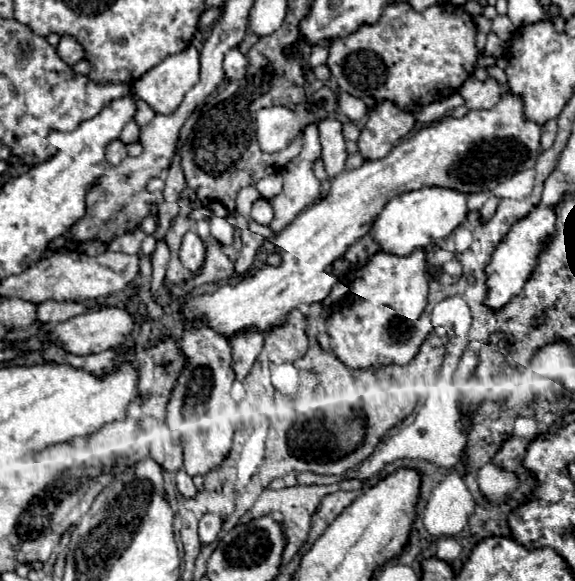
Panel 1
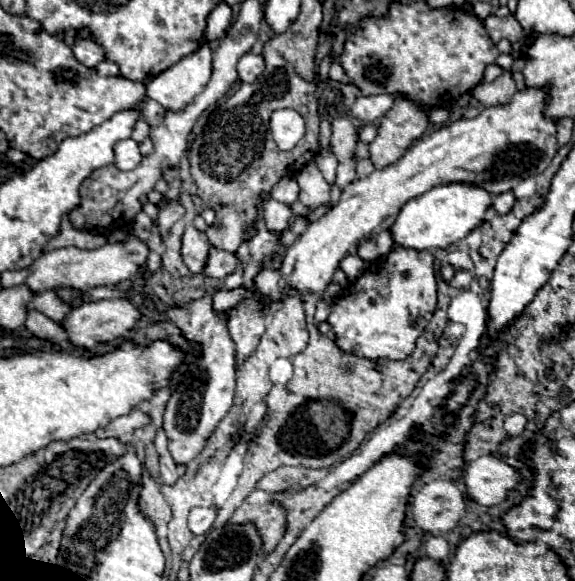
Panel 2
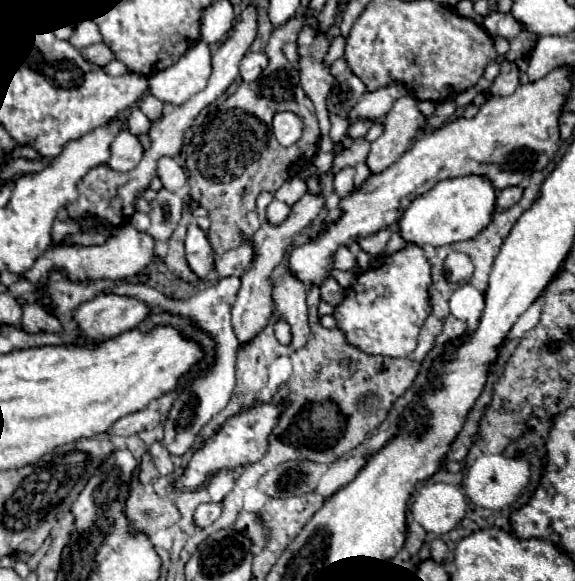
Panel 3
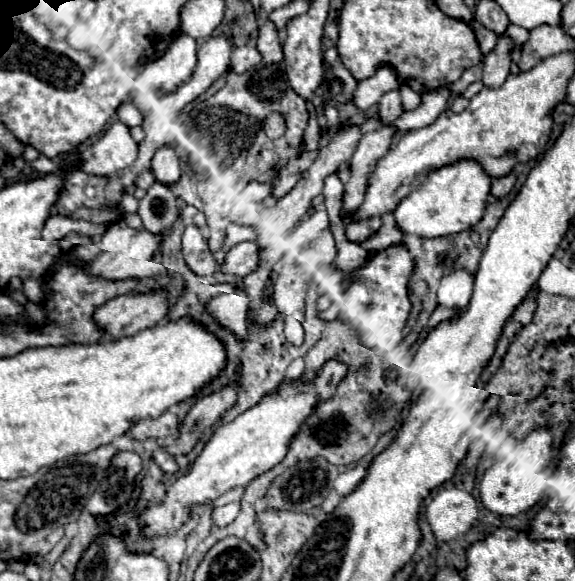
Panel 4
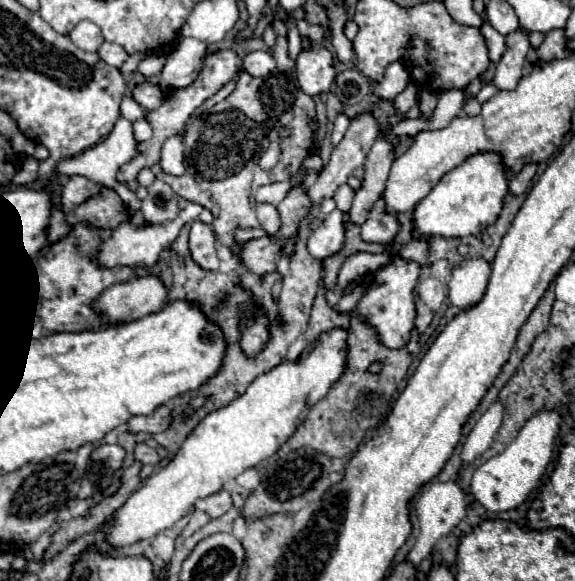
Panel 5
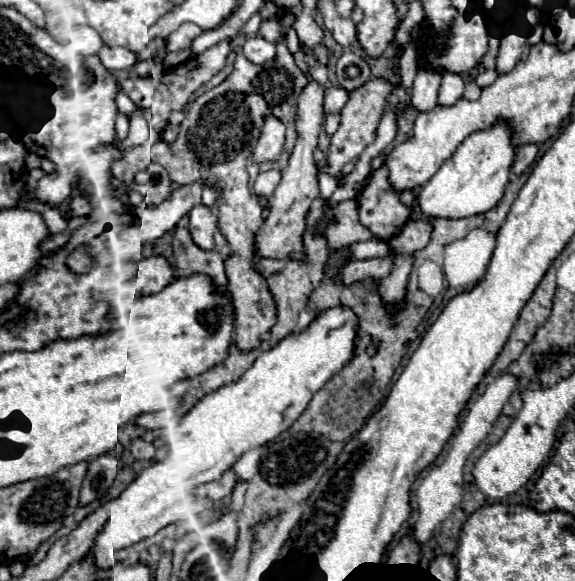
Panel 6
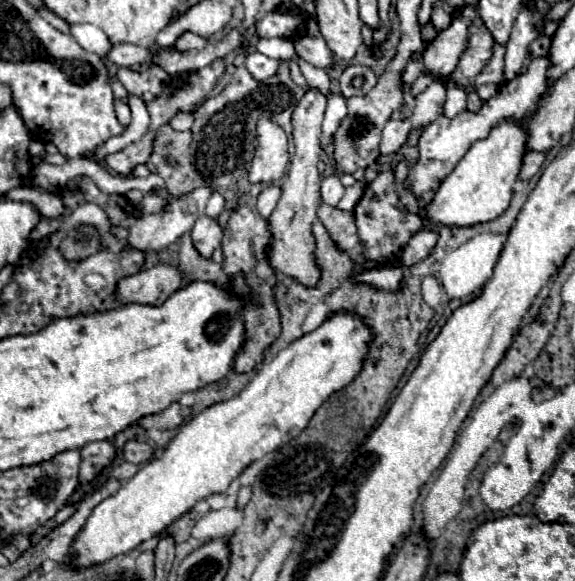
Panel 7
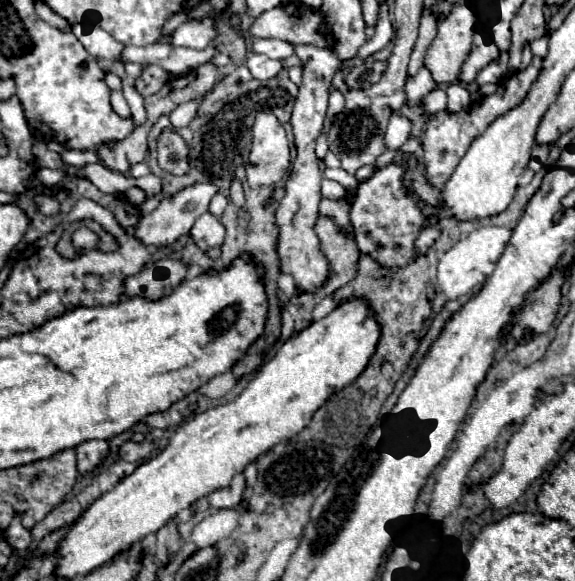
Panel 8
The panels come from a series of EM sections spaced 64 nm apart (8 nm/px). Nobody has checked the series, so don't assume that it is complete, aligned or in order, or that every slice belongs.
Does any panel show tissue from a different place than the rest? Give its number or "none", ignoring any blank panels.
none

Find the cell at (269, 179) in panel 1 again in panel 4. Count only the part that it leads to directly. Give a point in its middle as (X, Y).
(284, 185)

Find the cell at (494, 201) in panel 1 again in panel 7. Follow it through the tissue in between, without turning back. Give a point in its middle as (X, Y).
(531, 166)

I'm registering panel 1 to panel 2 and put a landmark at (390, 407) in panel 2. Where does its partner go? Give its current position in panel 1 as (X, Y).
(402, 409)

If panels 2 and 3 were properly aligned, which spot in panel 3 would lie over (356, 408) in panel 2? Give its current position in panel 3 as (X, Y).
(356, 408)

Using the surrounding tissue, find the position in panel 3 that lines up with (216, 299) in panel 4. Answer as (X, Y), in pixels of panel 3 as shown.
(204, 294)

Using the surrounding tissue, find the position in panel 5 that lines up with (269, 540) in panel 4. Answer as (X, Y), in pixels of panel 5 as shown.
(257, 535)

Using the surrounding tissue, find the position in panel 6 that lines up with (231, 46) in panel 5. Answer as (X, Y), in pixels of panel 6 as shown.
(230, 32)

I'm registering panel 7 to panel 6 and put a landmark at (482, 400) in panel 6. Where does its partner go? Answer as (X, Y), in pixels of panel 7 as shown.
(483, 414)

